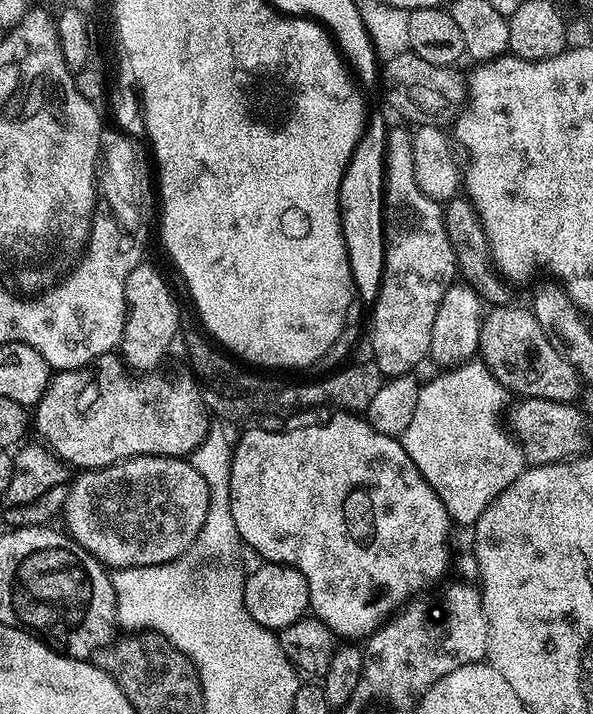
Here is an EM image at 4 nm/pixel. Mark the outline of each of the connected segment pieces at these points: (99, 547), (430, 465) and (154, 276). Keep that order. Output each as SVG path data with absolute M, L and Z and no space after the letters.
M132 456L108 468L84 470L62 500L67 533L111 569L177 560L206 522L210 494L202 474L178 456Z
M472 358L467 362L440 370L433 380L424 380L420 385L418 406L414 406L414 418L406 426L402 443L410 462L418 466L422 478L438 494L442 506L448 511L449 521L460 524L475 525L476 519L515 482L526 467L526 457L515 435L500 421L504 412L504 403L510 399L508 389L497 382L492 371L479 359Z
M147 262L138 263L134 266L134 270L130 270L130 278L126 278L124 301L128 312L124 315L124 333L118 345L119 355L133 373L151 373L159 369L156 367L159 366L160 359L167 354L176 331L177 336L181 331L180 308L176 305L163 274Z

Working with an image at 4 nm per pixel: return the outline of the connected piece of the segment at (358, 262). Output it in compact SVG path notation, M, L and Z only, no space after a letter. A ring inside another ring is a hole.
M382 115L369 117L339 188L340 219L347 244L347 256L350 258L352 283L359 299L366 304L375 301L384 273L383 197L387 129L388 122L385 122Z

